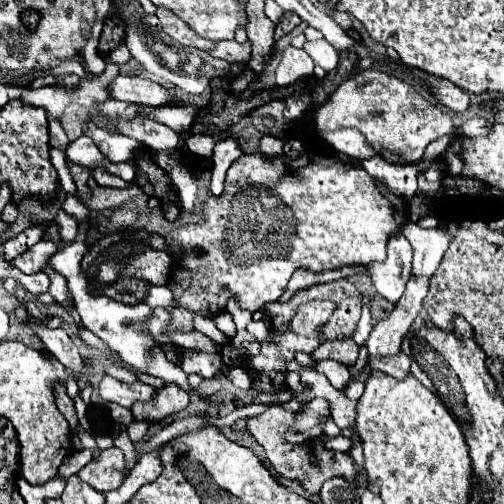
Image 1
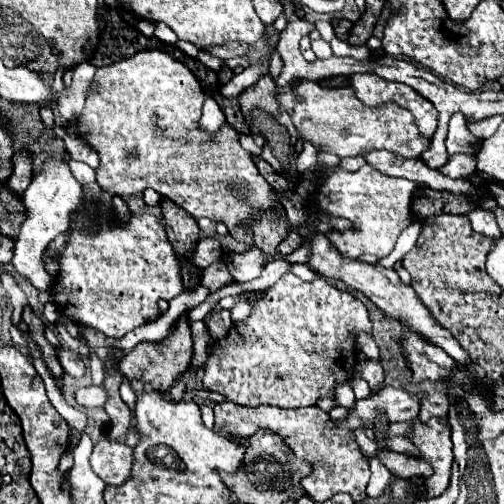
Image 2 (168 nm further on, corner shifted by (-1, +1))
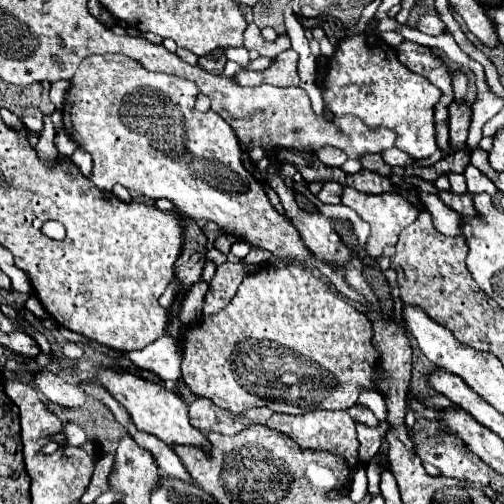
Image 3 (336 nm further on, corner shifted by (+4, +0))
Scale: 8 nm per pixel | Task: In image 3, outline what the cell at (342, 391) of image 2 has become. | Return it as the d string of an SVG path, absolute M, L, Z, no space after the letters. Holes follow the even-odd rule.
M359 466L358 470L353 475L353 483L349 497L355 503L360 502L367 494L368 480L366 476L366 467Z

